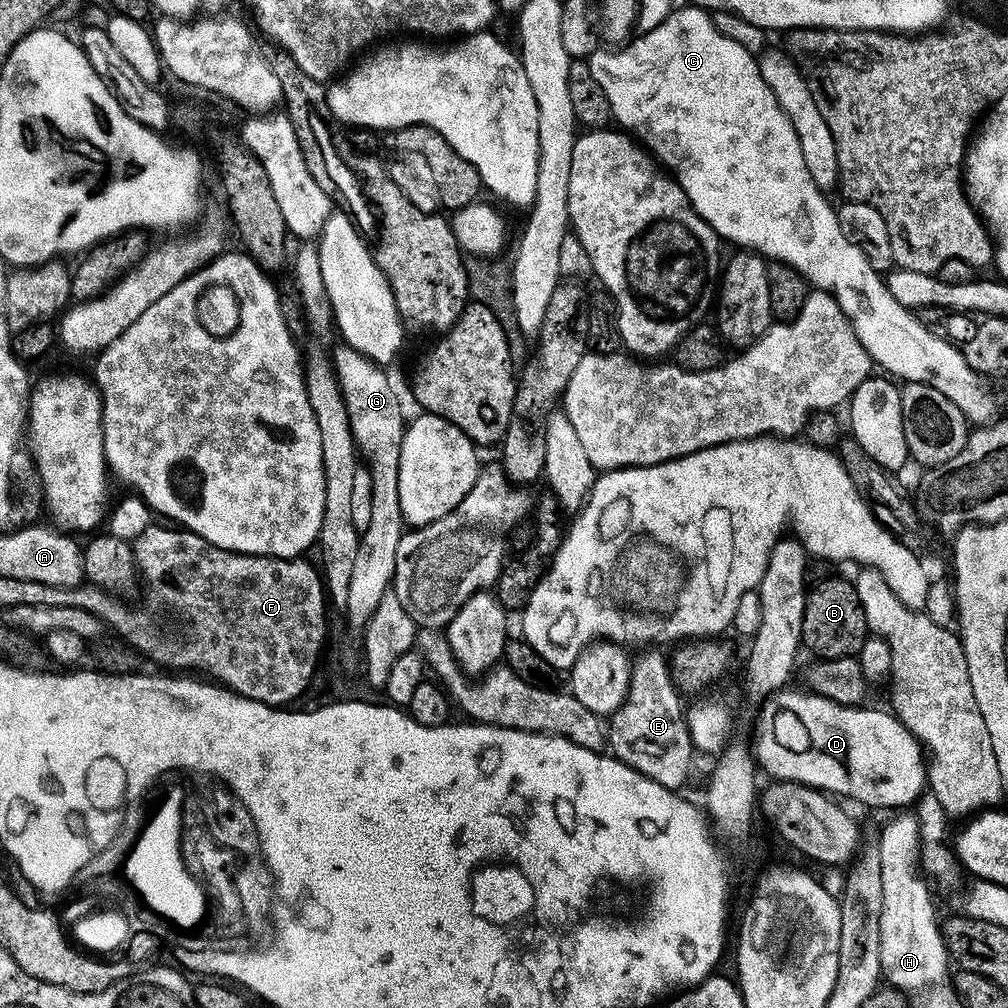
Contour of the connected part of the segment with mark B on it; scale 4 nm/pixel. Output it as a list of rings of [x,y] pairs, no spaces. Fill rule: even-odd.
[[[832,576],[821,584],[807,589],[806,610],[802,618],[802,644],[817,652],[817,657],[837,660],[847,656],[859,657],[862,646],[870,635],[862,602],[858,602],[856,585],[851,579],[839,580]]]

